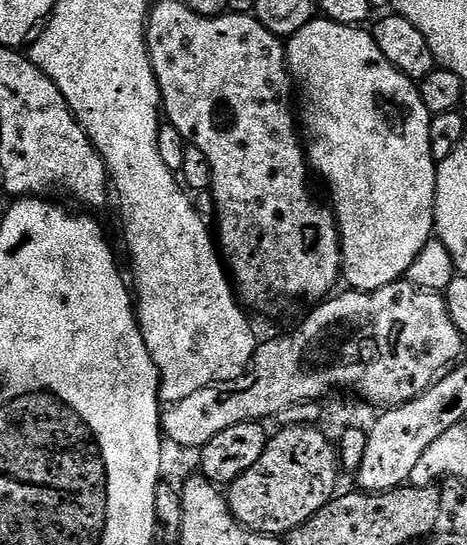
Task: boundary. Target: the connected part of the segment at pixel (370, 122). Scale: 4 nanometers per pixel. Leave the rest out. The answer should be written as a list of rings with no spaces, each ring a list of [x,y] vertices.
[[[317,19],[306,23],[306,27],[302,27],[302,31],[298,31],[293,37],[287,38],[286,52],[288,54],[288,71],[292,75],[295,88],[298,90],[298,97],[304,100],[304,110],[299,110],[298,117],[304,125],[308,128],[308,137],[306,133],[306,156],[308,158],[308,164],[322,180],[328,184],[328,189],[332,192],[332,202],[330,202],[330,208],[336,215],[336,226],[340,229],[340,259],[342,262],[342,277],[346,282],[348,280],[347,288],[357,293],[373,293],[378,291],[382,287],[386,287],[390,283],[401,280],[409,272],[411,265],[416,259],[418,259],[419,253],[424,247],[426,247],[429,240],[434,237],[434,230],[436,228],[436,166],[438,162],[434,159],[434,155],[430,151],[430,127],[432,126],[433,114],[426,111],[426,103],[422,103],[420,98],[419,88],[414,84],[409,77],[401,75],[396,68],[391,65],[386,59],[386,55],[382,55],[382,51],[378,51],[378,43],[374,43],[371,32],[367,28],[357,27],[355,25],[343,25],[342,23],[334,23],[333,21],[326,21],[323,19]]]

